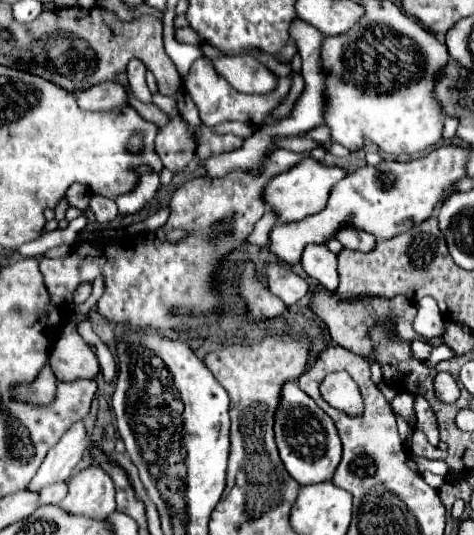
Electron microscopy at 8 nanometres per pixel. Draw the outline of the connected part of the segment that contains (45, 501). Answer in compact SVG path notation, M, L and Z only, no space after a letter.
M58 483L58 485L50 485L48 489L42 489L40 493L40 505L56 505L60 503L68 493L68 485L66 483Z

